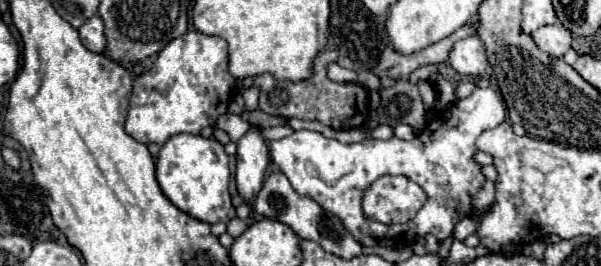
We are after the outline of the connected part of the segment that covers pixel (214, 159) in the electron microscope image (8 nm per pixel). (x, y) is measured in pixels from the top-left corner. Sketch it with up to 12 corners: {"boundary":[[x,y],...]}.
{"boundary":[[179,133],[155,159],[165,197],[205,223],[229,223],[229,157]]}

